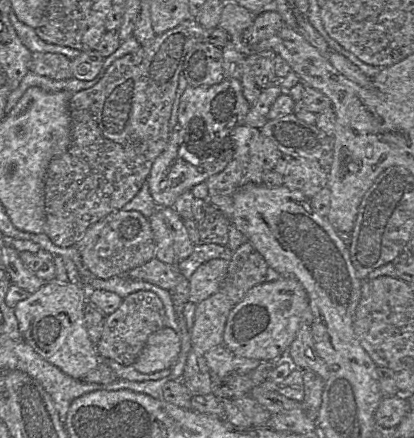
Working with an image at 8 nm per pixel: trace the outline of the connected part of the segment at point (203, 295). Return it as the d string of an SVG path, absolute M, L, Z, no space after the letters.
M220 258L200 265L188 279L188 302L198 304L221 289L229 261Z

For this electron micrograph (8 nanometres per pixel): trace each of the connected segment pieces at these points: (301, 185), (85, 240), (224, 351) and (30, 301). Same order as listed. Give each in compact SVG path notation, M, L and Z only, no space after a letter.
M305 158L290 159L283 174L283 185L298 190L310 198L327 185L327 169L317 161Z
M123 209L114 211L90 225L75 243L84 266L100 279L125 275L155 258L155 241L149 220L140 212Z
M224 345L212 348L204 354L207 365L216 377L232 374L246 374L258 367L264 360L245 358L234 354Z
M56 280L46 282L13 307L24 340L43 359L74 379L82 379L101 361L85 327L85 307L86 290L80 283Z

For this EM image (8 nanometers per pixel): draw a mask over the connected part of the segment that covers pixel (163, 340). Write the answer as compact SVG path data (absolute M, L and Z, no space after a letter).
M163 327L152 333L134 362L134 368L144 374L170 368L176 362L181 349L179 335L171 328Z

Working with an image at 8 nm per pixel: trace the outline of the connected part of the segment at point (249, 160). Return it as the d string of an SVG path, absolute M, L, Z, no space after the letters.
M245 124L235 127L230 132L229 138L233 144L234 152L231 161L221 172L210 176L205 184L208 188L207 200L209 204L231 220L234 193L247 184L262 184L264 172L273 170L282 153L270 139L261 134L258 128Z

